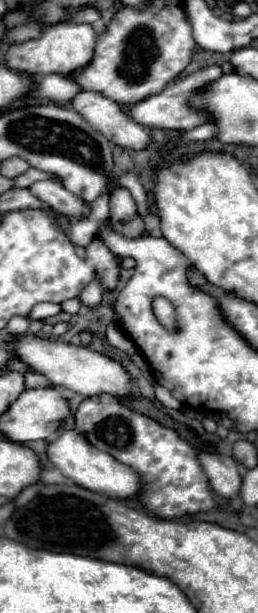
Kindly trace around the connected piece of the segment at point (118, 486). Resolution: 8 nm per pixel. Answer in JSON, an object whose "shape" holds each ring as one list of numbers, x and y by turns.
{"shape":[[60,431,56,439,48,441,46,445,46,457,48,461,58,467,62,471,64,477,72,479,76,485,96,491,96,493,104,493,108,497,116,497,116,499,134,499,140,493,140,477,136,473,132,473,132,469,128,469,128,465,120,465,120,461,116,461,112,455,96,449,92,443,86,441,84,435,80,435,78,431]]}

